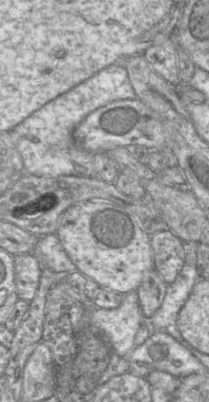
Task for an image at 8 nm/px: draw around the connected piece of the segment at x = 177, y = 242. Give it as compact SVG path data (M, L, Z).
M165 229L151 235L150 244L154 269L167 284L171 284L184 265L184 242L170 229Z

